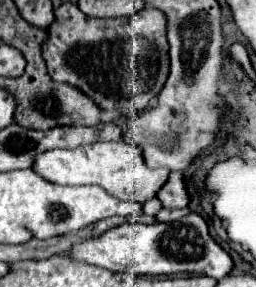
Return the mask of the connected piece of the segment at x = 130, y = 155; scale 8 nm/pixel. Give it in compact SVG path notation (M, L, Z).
M124 140L86 144L86 146L78 146L72 150L48 150L36 158L34 170L46 180L56 182L56 184L68 184L68 186L96 184L112 192L112 196L120 200L136 200L140 204L154 198L158 190L166 184L168 174L170 174L170 170L166 168L160 168L160 170L148 168L144 164L140 146L124 142Z

